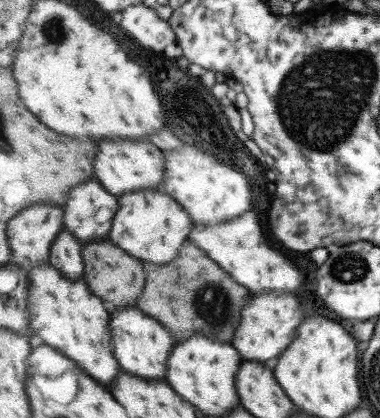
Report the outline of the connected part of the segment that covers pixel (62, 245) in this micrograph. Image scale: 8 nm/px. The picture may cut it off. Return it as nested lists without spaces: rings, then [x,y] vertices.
[[[67,229],[61,231],[53,243],[49,261],[67,277],[82,279],[85,275],[85,260],[82,253],[83,244]]]

